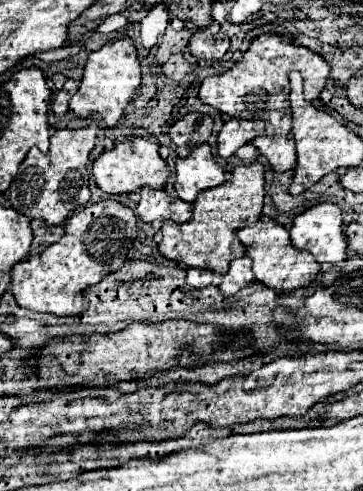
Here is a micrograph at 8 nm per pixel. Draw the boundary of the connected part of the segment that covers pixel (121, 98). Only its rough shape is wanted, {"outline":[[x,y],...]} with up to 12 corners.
{"outline":[[128,36],[90,52],[68,106],[116,126],[140,84]]}

